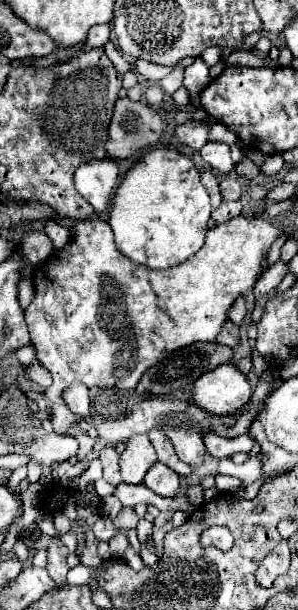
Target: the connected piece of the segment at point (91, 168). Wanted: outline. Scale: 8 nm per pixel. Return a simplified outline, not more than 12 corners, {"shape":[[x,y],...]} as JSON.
{"shape":[[111,159],[83,163],[75,171],[77,191],[97,213],[117,187]]}

